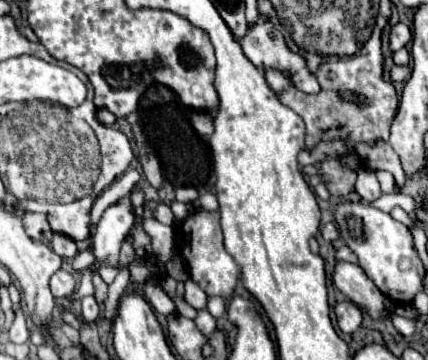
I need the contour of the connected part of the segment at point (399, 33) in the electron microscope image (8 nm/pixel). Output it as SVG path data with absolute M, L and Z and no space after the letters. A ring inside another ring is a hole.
M397 23L391 29L391 51L399 51L409 43L409 39L411 39L411 29L405 23Z

